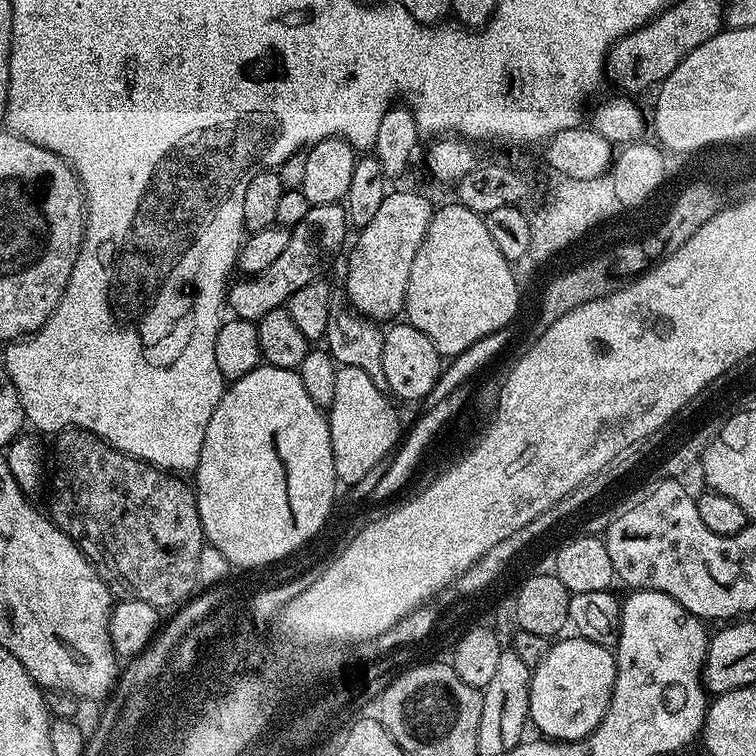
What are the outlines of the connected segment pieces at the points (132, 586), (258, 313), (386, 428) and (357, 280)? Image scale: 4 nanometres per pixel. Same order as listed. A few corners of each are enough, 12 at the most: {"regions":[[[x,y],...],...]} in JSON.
{"regions":[[[67,428],[47,515],[113,593],[180,606],[191,483]],[[343,203],[314,204],[257,276],[226,293],[259,322],[325,275],[350,232]],[[337,367],[326,415],[341,485],[361,481],[402,440],[389,393]],[[392,190],[348,256],[349,303],[369,320],[403,313],[433,211]]]}

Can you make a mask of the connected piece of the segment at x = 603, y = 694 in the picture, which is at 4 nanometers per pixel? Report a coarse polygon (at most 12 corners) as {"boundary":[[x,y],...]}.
{"boundary":[[575,634],[532,669],[541,737],[588,739],[610,706],[613,649]]}

